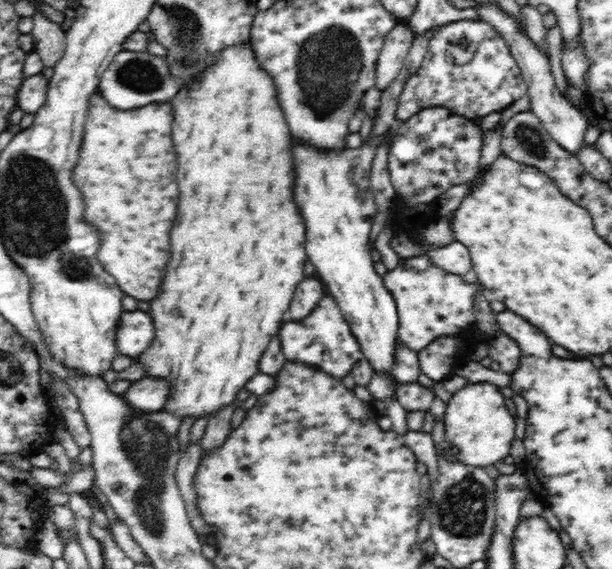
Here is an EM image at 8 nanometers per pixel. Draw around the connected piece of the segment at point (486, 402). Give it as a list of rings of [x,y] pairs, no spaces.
[[[490,383],[468,384],[451,395],[444,413],[444,435],[446,447],[456,451],[456,461],[466,465],[484,468],[509,455],[512,440],[515,438],[515,417],[504,405],[506,399]]]

